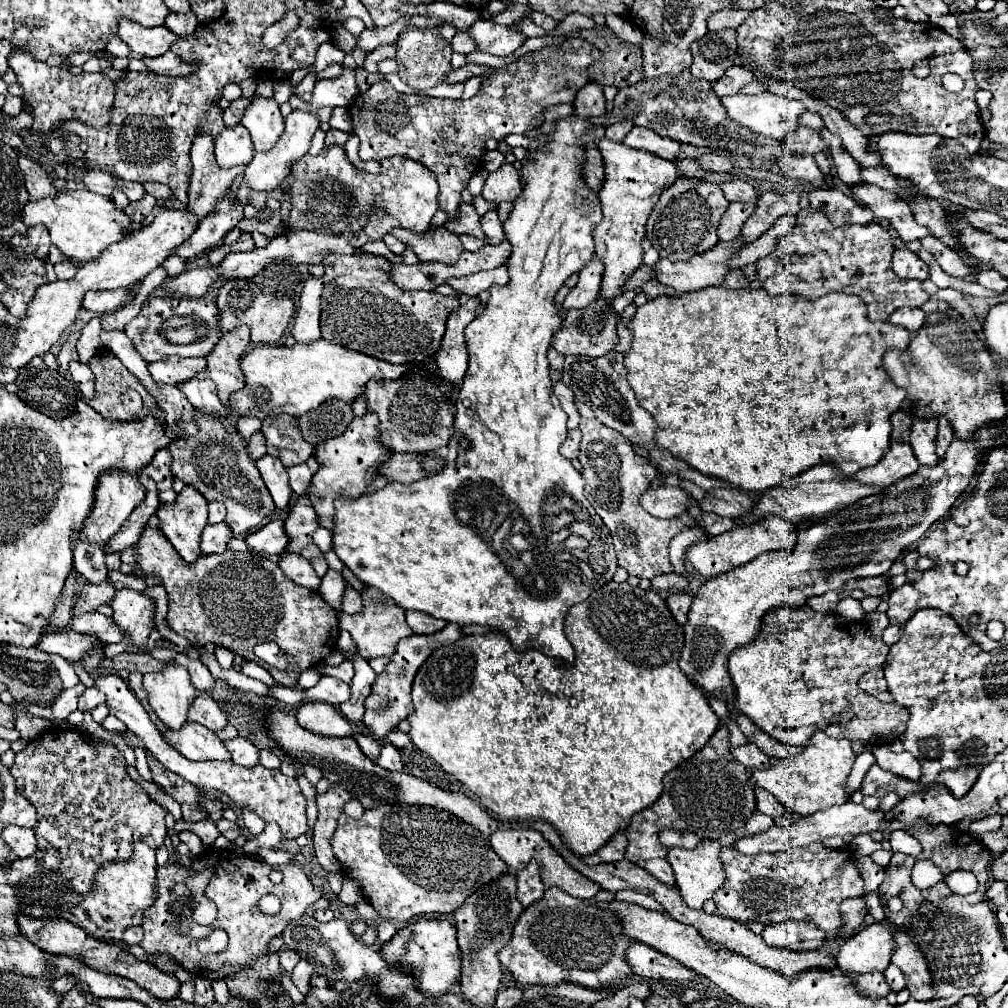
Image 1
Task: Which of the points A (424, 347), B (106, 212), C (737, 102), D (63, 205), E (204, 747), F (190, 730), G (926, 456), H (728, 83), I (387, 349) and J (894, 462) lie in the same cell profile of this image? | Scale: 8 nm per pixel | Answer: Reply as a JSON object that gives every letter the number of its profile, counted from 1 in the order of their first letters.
{"A":1,"B":2,"C":3,"D":2,"E":4,"F":4,"G":5,"H":6,"I":1,"J":7}

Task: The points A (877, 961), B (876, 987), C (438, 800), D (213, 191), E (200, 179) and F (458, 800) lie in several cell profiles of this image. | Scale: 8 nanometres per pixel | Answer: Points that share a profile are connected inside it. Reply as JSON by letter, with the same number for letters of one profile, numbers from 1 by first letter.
{"A":1,"B":2,"C":3,"D":4,"E":4,"F":3}

